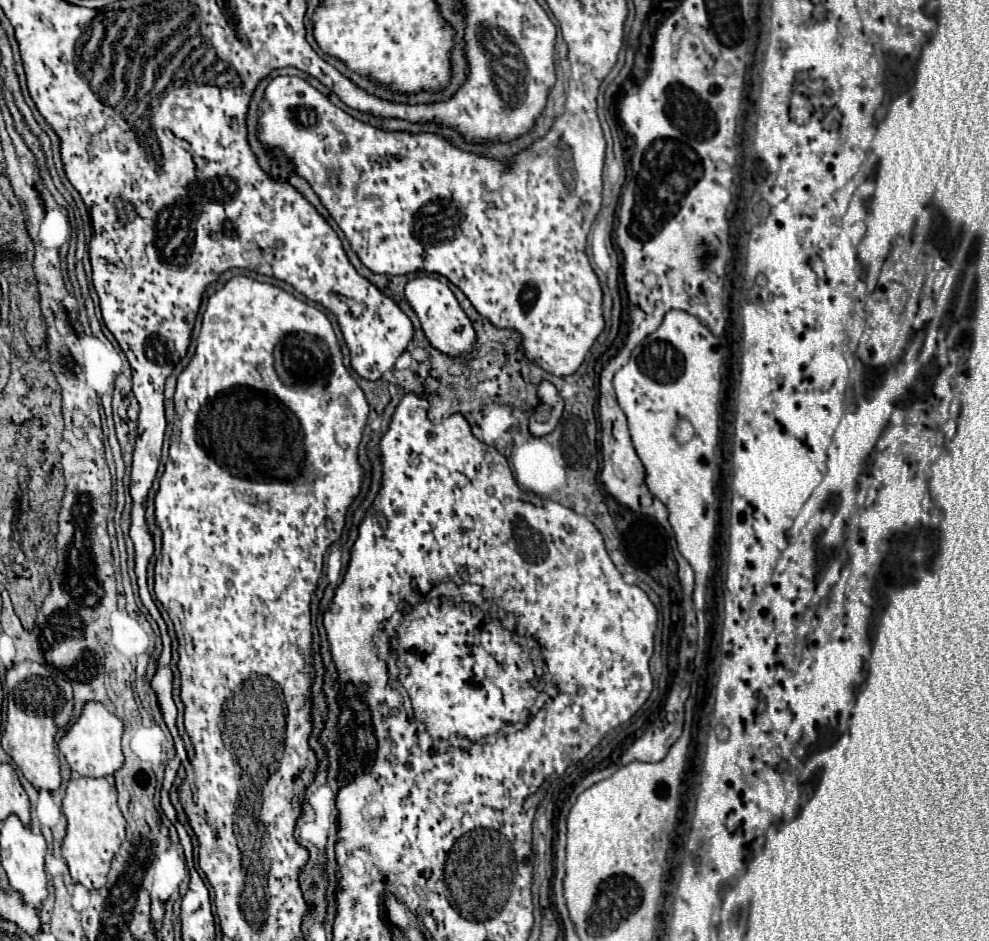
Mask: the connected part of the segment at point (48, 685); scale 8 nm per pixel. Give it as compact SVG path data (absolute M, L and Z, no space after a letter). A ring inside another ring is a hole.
M31 660L7 668L5 684L7 684L7 722L1 734L3 750L13 758L17 768L35 788L57 790L61 784L61 776L59 760L55 756L55 740L57 734L61 734L71 722L73 712L71 684L61 670Z

